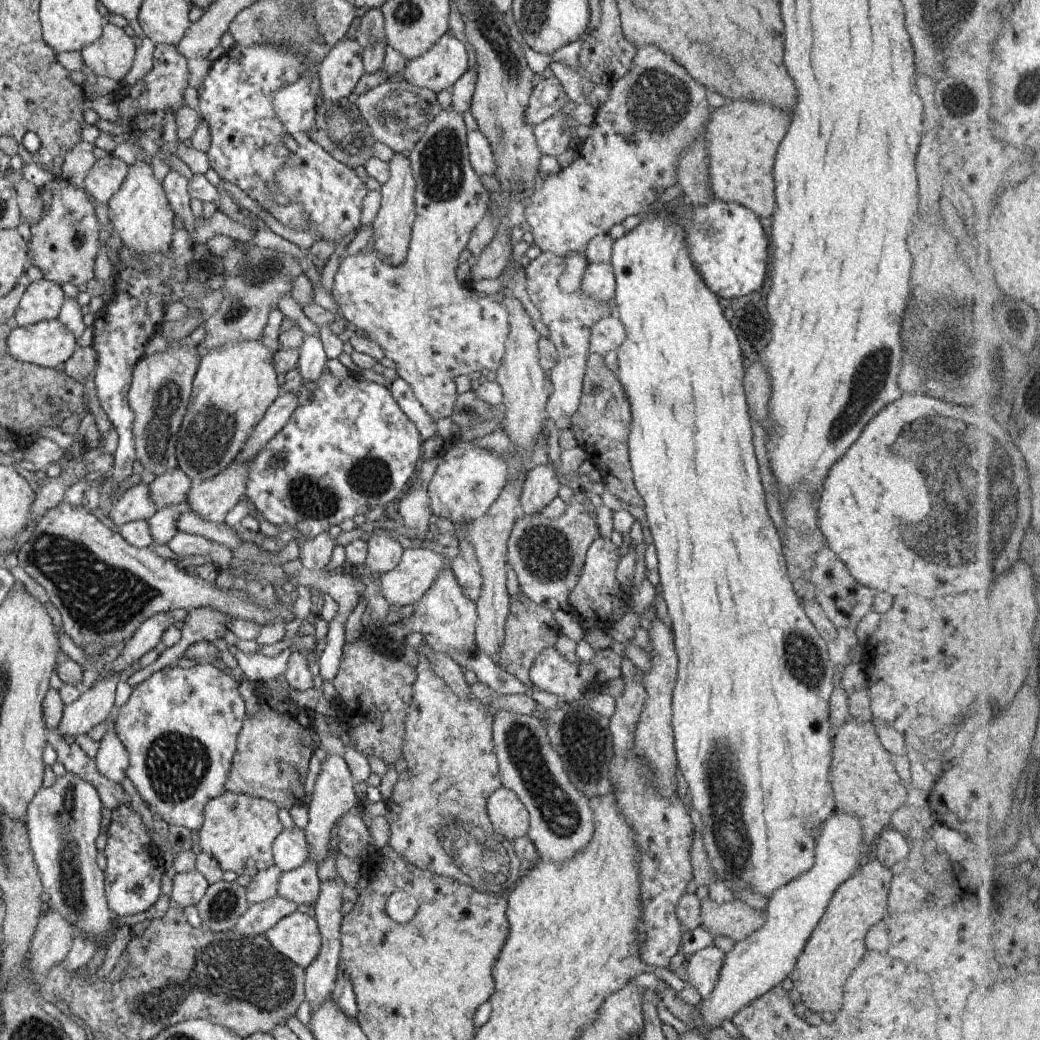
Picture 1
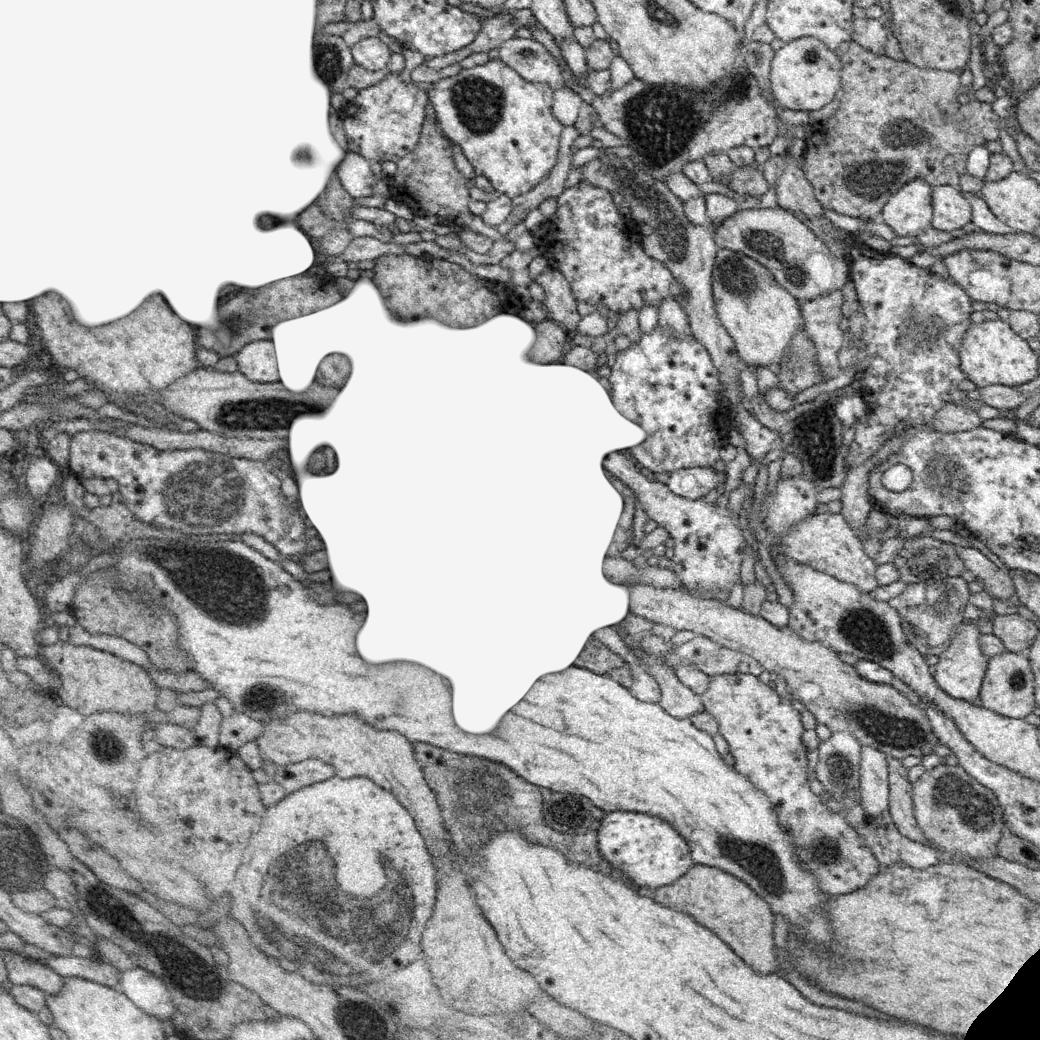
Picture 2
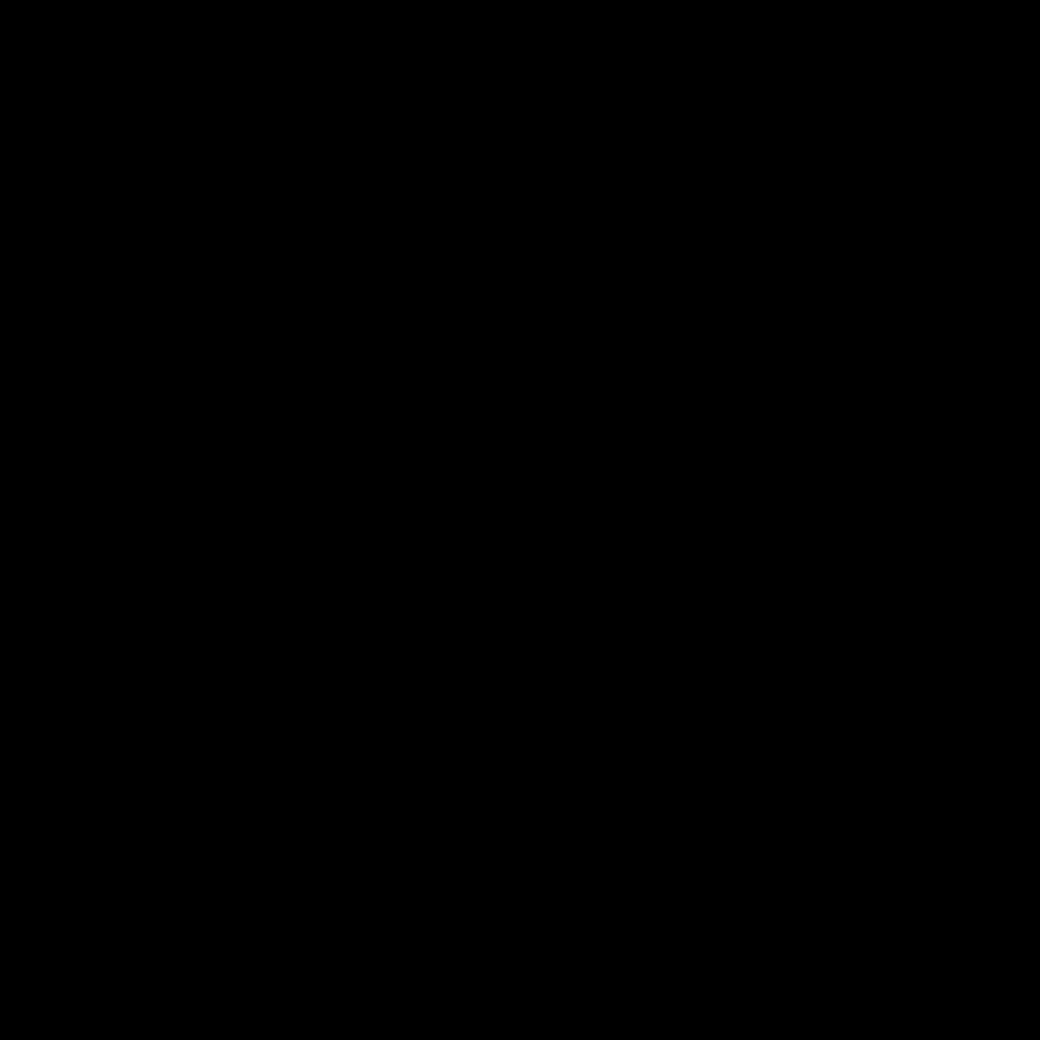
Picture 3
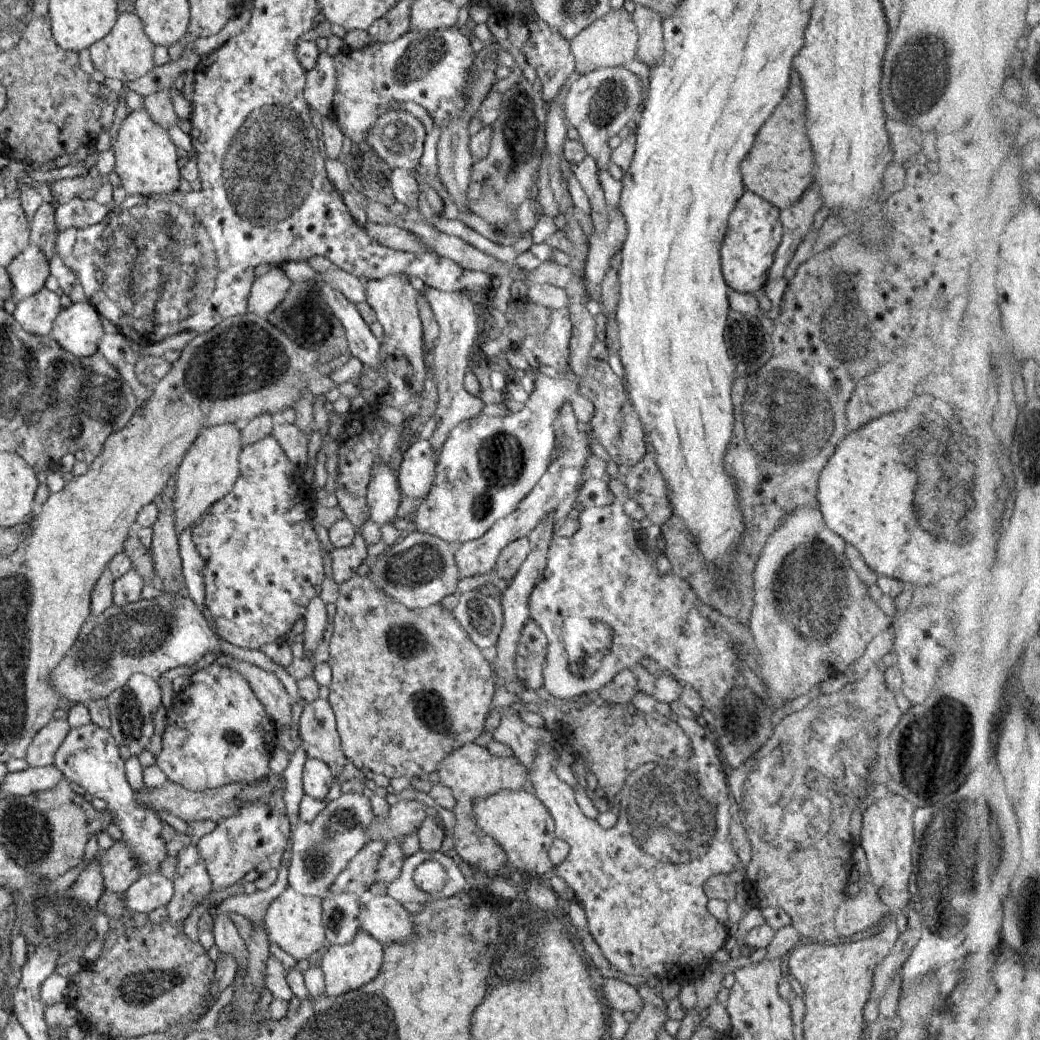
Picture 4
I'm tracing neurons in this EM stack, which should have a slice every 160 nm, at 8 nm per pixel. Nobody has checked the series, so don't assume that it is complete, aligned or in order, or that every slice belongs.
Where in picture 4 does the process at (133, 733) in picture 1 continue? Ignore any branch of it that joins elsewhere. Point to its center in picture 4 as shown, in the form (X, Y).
(215, 734)

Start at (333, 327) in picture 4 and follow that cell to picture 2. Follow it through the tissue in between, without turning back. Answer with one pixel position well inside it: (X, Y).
(811, 430)

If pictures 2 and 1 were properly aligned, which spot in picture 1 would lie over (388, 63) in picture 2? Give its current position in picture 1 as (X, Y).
(190, 862)

